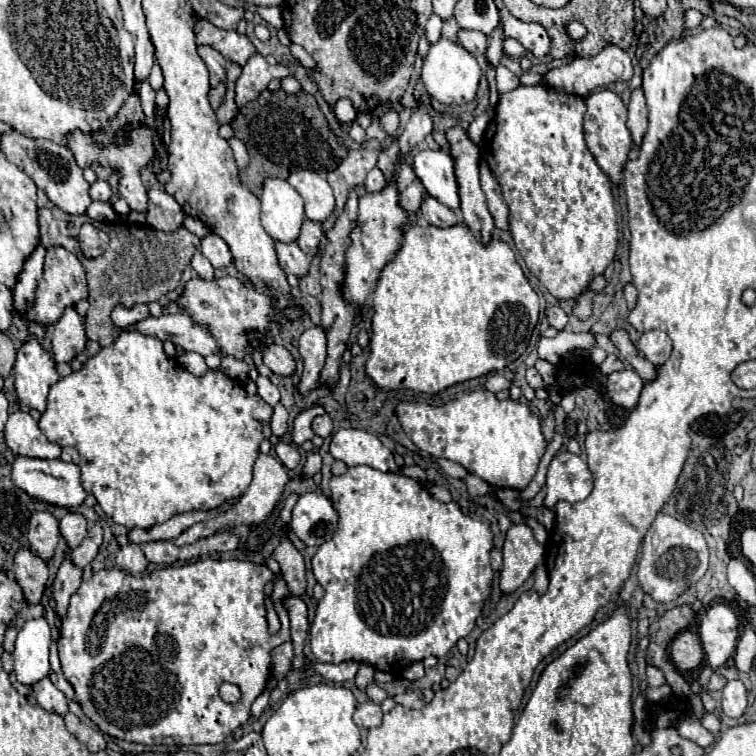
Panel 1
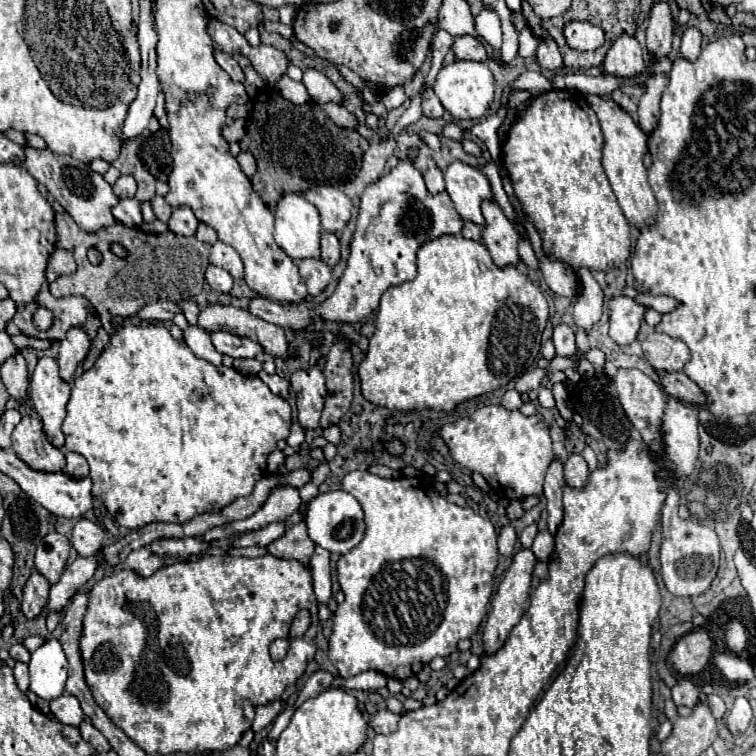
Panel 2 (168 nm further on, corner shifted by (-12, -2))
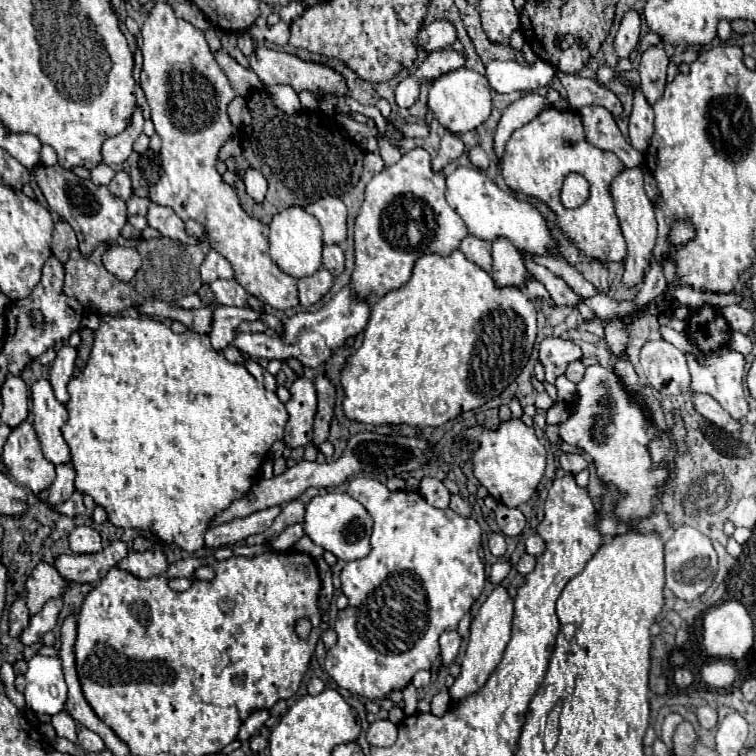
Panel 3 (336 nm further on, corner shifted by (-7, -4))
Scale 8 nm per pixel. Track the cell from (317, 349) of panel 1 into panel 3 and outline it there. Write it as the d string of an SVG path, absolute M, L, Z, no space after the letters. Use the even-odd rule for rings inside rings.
M297 378L291 388L291 400L285 404L289 420L285 424L285 444L291 448L307 446L313 440L313 418L317 412L317 392L309 378Z

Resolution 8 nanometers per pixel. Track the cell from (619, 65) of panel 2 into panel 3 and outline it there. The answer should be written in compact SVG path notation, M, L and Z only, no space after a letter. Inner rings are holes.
M631 10L621 20L621 28L615 36L615 56L629 58L629 54L637 48L637 38L639 38L639 14Z

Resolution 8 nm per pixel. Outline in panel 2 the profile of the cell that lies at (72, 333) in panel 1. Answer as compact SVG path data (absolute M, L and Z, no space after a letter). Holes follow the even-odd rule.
M72 328L68 336L60 342L60 352L58 352L60 378L64 382L72 382L74 372L86 358L88 350L90 350L90 338L84 332L84 328Z

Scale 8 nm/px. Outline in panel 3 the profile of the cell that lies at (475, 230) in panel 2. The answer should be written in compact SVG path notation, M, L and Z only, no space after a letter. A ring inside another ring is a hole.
M467 234L467 236L461 240L459 250L461 250L471 262L475 262L475 264L481 266L483 270L491 272L491 244L489 244L489 242L479 240L479 238Z

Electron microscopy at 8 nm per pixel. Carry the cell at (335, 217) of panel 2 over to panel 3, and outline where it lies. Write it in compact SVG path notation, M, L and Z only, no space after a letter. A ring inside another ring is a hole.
M337 196L315 200L305 210L319 220L325 244L341 244L347 238L347 208Z

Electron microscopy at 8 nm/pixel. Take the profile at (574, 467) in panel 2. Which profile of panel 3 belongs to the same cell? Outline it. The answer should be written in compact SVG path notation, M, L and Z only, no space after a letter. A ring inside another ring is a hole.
M561 454L559 458L563 472L567 474L579 474L583 468L587 468L587 460L581 454Z

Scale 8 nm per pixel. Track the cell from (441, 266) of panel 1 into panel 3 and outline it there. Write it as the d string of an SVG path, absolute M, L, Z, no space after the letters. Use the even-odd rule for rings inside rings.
M461 250L451 252L449 256L439 256L439 254L423 254L413 268L413 276L411 280L401 286L399 290L391 290L387 292L383 298L379 298L373 304L371 316L369 316L369 324L365 328L365 338L361 348L345 362L343 372L341 372L341 386L345 390L345 400L343 400L343 410L347 414L347 418L357 420L357 422L365 422L365 424L409 424L409 426L441 426L453 418L457 418L461 412L473 410L481 404L485 404L487 400L499 396L517 376L519 372L525 368L531 350L533 350L533 342L535 342L535 334L537 334L537 310L533 306L533 302L525 296L525 292L521 288L515 286L505 286L505 288L497 288L491 274L485 272L483 268L479 268L477 264L473 264L471 260L467 260L467 256L463 256Z

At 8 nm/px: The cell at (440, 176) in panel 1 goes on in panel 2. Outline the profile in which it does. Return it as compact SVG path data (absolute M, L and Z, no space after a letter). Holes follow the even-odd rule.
M452 162L446 172L446 192L456 204L456 212L462 220L470 220L474 224L484 226L484 216L480 206L484 200L494 200L492 188L484 172L472 168L464 162Z

